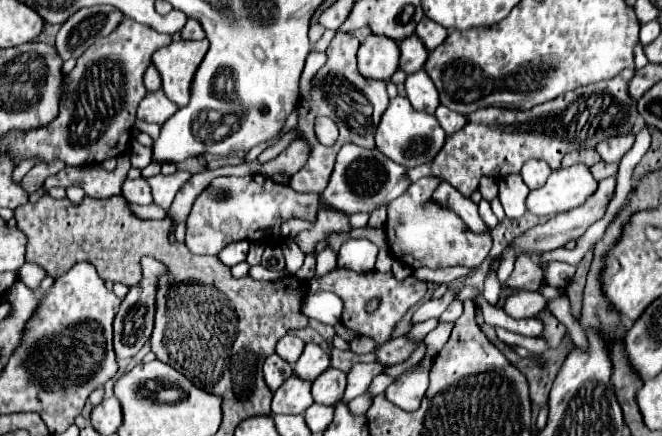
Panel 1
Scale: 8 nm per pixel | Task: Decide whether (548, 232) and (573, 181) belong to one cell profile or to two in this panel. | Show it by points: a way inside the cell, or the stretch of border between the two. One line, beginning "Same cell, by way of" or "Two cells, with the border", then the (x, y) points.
Two cells, with the border (549, 218), (583, 205), (597, 190), (598, 181)

